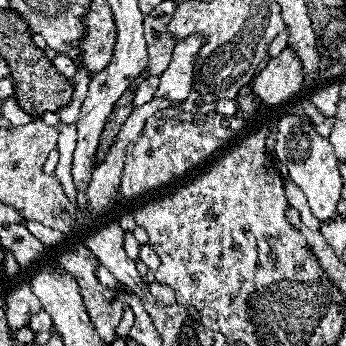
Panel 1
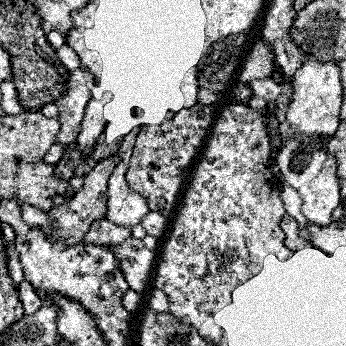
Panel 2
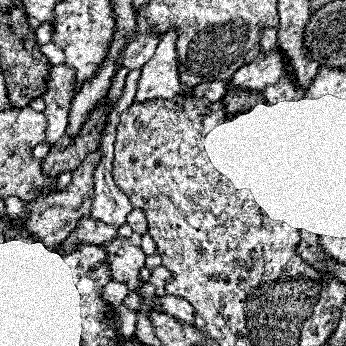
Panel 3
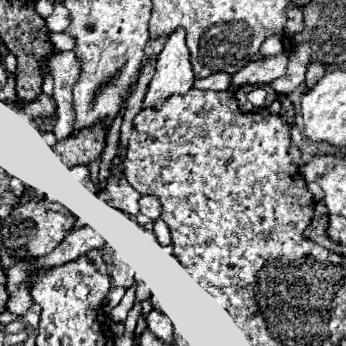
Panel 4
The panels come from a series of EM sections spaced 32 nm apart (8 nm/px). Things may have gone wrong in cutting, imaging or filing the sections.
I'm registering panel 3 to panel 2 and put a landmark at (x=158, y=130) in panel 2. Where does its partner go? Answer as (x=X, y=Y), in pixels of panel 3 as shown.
(x=136, y=121)

